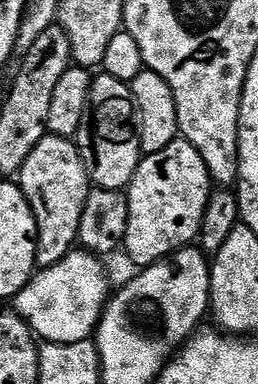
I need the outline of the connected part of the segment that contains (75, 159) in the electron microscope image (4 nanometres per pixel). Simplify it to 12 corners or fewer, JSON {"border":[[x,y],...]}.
{"border":[[44,135],[17,184],[35,216],[35,263],[76,248],[89,192],[70,137]]}

